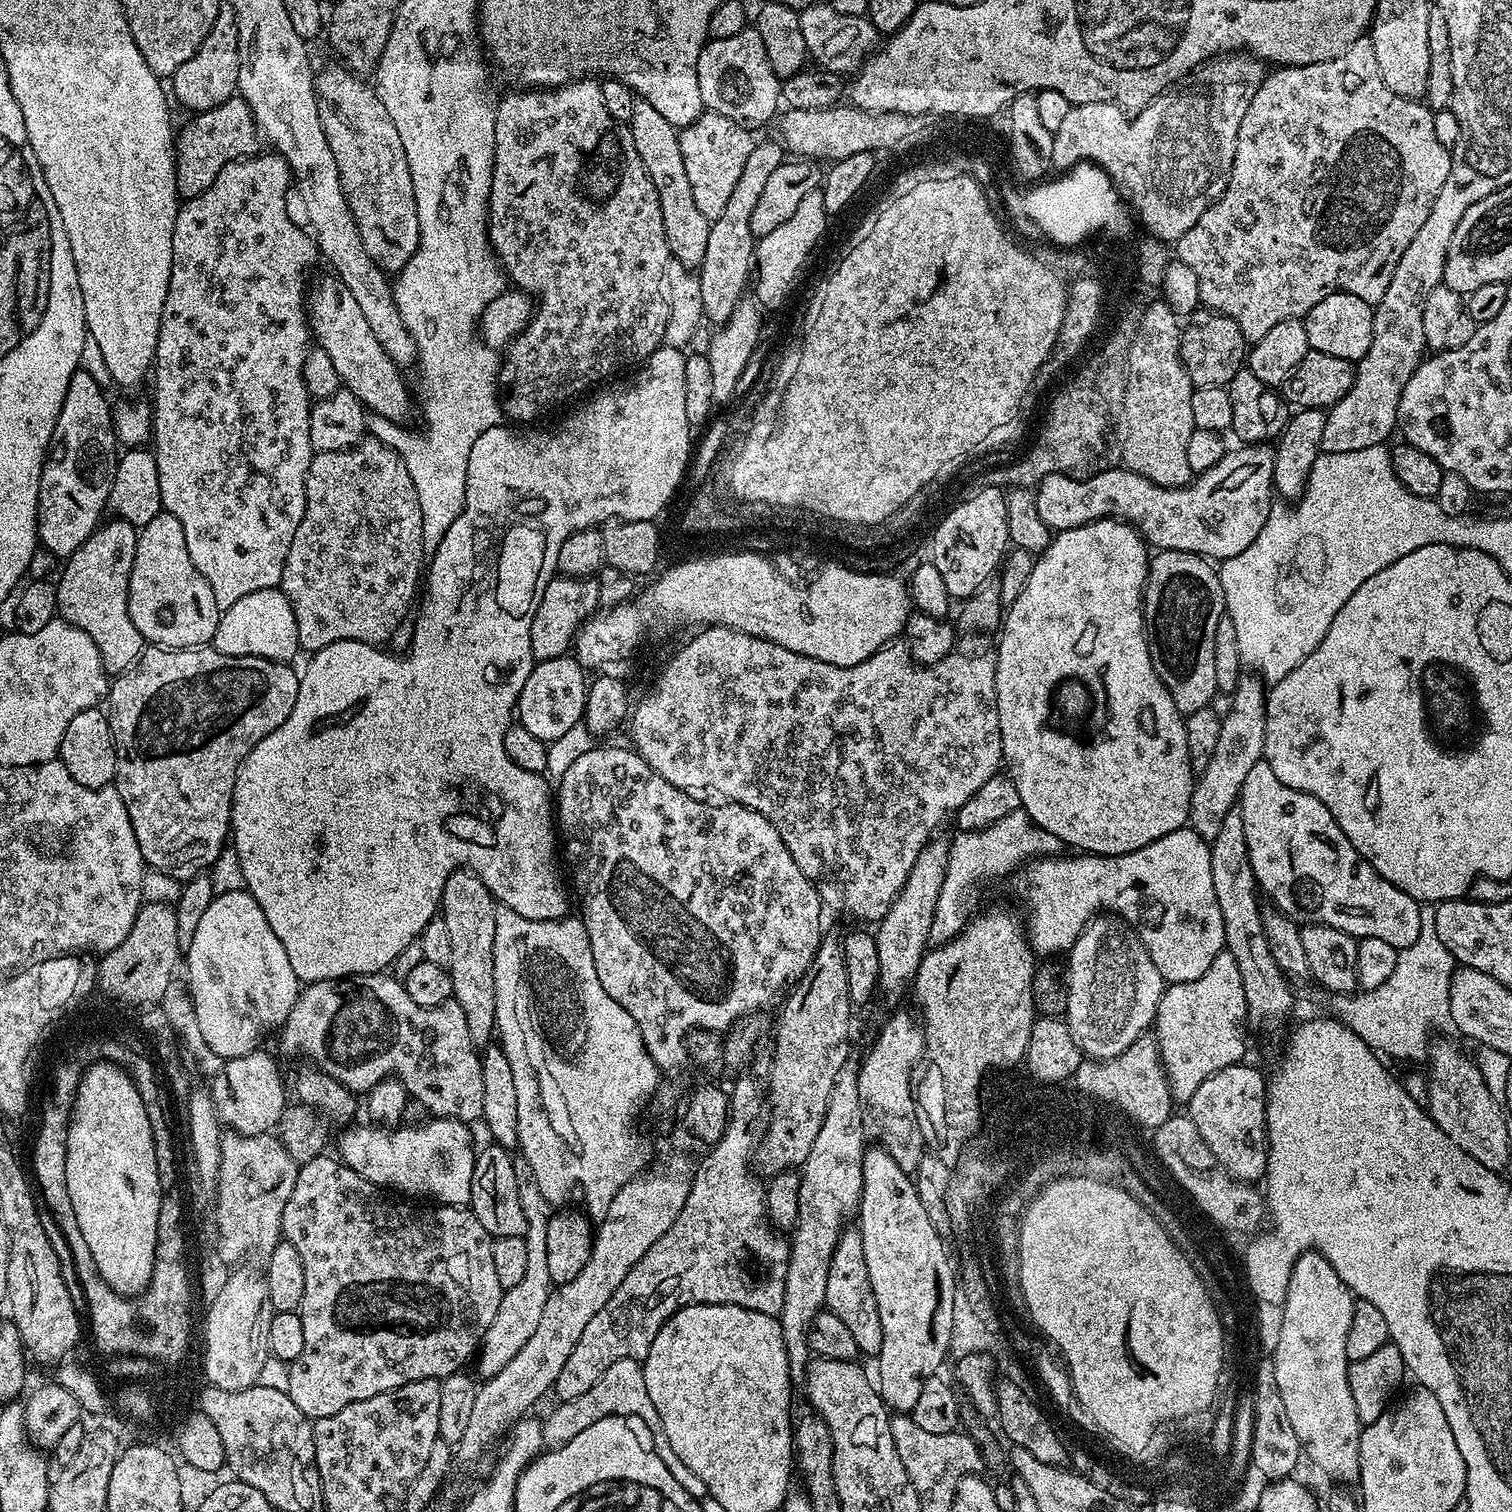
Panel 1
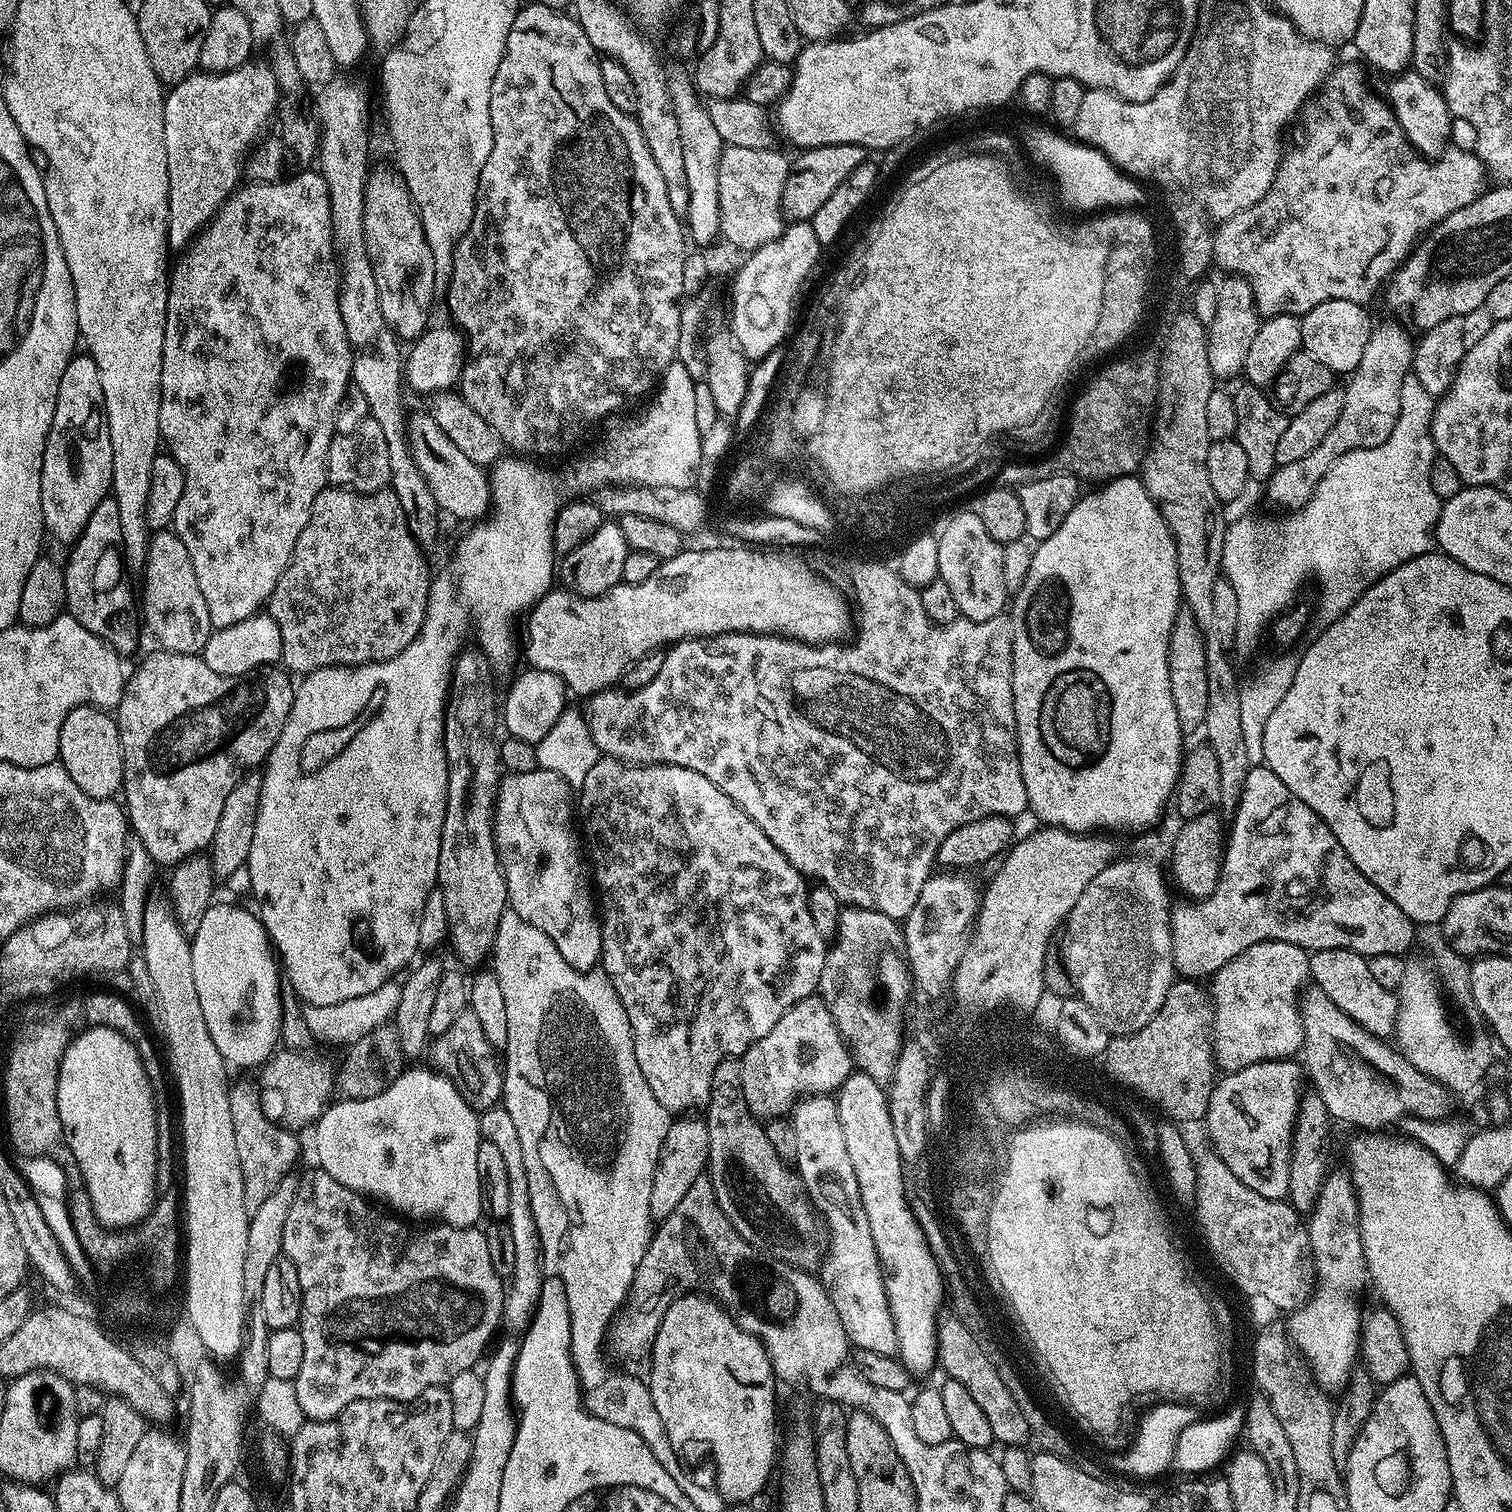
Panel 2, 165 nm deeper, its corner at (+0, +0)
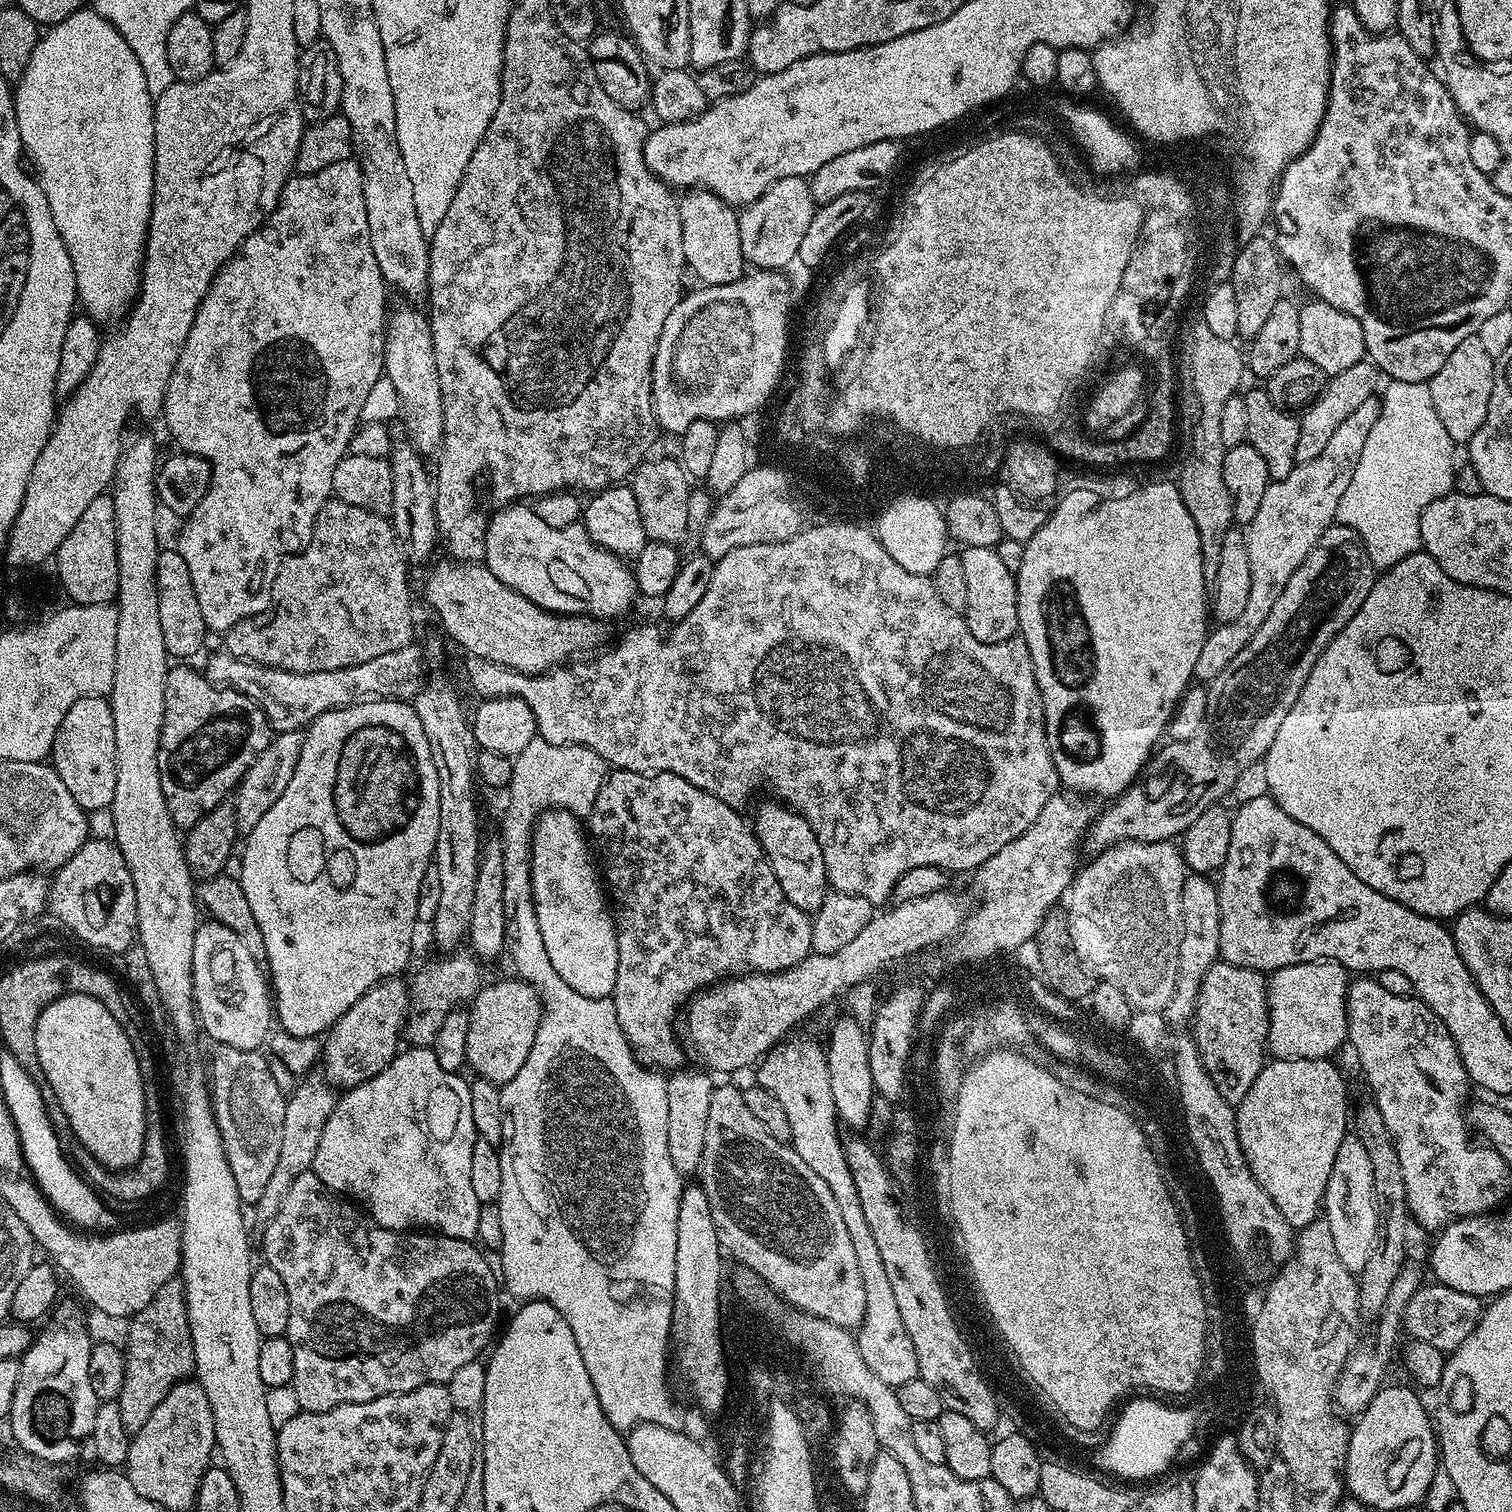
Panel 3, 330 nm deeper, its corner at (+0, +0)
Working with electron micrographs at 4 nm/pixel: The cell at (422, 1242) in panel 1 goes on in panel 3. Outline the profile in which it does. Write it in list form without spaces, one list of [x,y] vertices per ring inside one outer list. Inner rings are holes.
[[[313,1171],[302,1174],[295,1180],[286,1198],[282,1198],[278,1214],[274,1214],[270,1223],[263,1225],[262,1231],[263,1263],[269,1264],[282,1277],[286,1295],[290,1297],[290,1322],[286,1333],[290,1346],[294,1346],[294,1378],[290,1386],[298,1394],[298,1402],[305,1412],[325,1412],[340,1404],[361,1404],[398,1392],[409,1392],[423,1384],[445,1383],[460,1367],[466,1366],[466,1362],[477,1359],[481,1355],[479,1352],[484,1347],[487,1349],[493,1339],[492,1331],[495,1330],[496,1319],[500,1316],[502,1288],[493,1265],[492,1268],[488,1265],[487,1258],[483,1256],[485,1253],[471,1240],[429,1234],[424,1230],[395,1232],[378,1226],[372,1221],[371,1216],[361,1211],[355,1203],[341,1198],[335,1192],[329,1192],[327,1186],[318,1178],[318,1174]]]

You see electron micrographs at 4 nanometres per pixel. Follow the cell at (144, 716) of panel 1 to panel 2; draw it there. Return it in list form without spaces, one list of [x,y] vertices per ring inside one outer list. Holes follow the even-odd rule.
[[[155,650],[136,669],[131,669],[124,685],[124,692],[120,695],[120,703],[114,709],[114,719],[116,729],[120,732],[120,749],[124,759],[124,783],[122,785],[123,807],[126,809],[130,832],[133,837],[140,839],[142,847],[148,851],[148,856],[156,864],[168,864],[175,866],[180,861],[201,853],[212,843],[214,830],[218,822],[218,814],[222,810],[222,802],[226,802],[226,794],[236,785],[242,777],[249,775],[255,766],[263,765],[268,757],[268,751],[272,748],[273,741],[276,740],[276,733],[280,731],[281,724],[292,706],[294,695],[294,684],[287,671],[276,666],[268,666],[259,674],[247,674],[241,676],[227,676],[226,674],[216,674],[206,662],[201,660],[199,655],[190,652],[165,652]]]

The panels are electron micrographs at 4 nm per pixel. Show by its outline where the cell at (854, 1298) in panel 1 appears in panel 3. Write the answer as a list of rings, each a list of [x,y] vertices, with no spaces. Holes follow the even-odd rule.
[[[808,1036],[792,1039],[777,1044],[759,1061],[755,1069],[756,1080],[761,1089],[774,1094],[782,1110],[786,1110],[792,1149],[802,1162],[806,1162],[806,1166],[810,1166],[810,1170],[814,1170],[814,1174],[818,1174],[818,1178],[822,1178],[822,1182],[826,1182],[826,1186],[830,1186],[830,1194],[834,1194],[834,1202],[838,1202],[838,1210],[842,1210],[846,1230],[850,1230],[850,1242],[854,1242],[858,1270],[862,1270],[862,1286],[866,1286],[866,1314],[855,1333],[856,1345],[866,1366],[870,1366],[882,1382],[897,1389],[919,1377],[918,1354],[914,1354],[914,1342],[910,1342],[910,1334],[906,1334],[906,1326],[902,1326],[902,1314],[898,1314],[890,1278],[886,1275],[874,1234],[870,1234],[870,1226],[866,1226],[866,1214],[862,1214],[862,1202],[858,1198],[858,1190],[854,1188],[850,1166],[846,1166],[844,1140],[840,1136],[842,1128],[836,1115],[834,1094],[830,1091],[828,1054],[821,1041],[819,1044]]]

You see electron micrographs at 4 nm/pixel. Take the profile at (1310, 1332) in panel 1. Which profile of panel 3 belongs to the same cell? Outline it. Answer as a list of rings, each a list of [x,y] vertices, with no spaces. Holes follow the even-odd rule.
[[[1355,1134],[1345,1135],[1342,1146],[1338,1146],[1338,1154],[1334,1154],[1334,1166],[1326,1182],[1322,1212],[1330,1222],[1330,1234],[1334,1237],[1338,1258],[1342,1258],[1342,1266],[1353,1274],[1364,1269],[1370,1259],[1370,1246],[1374,1246],[1376,1215],[1372,1205],[1373,1182],[1366,1146],[1362,1146]]]

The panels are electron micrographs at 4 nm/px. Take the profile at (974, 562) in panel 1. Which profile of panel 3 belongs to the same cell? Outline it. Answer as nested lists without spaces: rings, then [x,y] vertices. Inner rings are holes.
[[[982,546],[964,548],[959,553],[959,557],[962,562],[962,571],[966,574],[966,587],[968,597],[970,597],[966,613],[970,634],[974,634],[978,642],[987,644],[1006,642],[1010,637],[1017,635],[1020,623],[1018,622],[1014,573],[1006,570],[995,548],[983,548]]]

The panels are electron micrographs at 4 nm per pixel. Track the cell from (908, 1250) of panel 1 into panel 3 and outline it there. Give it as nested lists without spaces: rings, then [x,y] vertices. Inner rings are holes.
[[[851,1015],[844,1017],[832,1028],[832,1033],[826,1039],[828,1065],[830,1066],[830,1091],[834,1094],[836,1115],[841,1125],[849,1124],[852,1130],[867,1129],[868,1119],[871,1116],[872,1100],[877,1096],[874,1078],[870,1078],[870,1054],[868,1053],[868,1032],[865,1025],[859,1020],[853,1020]]]

